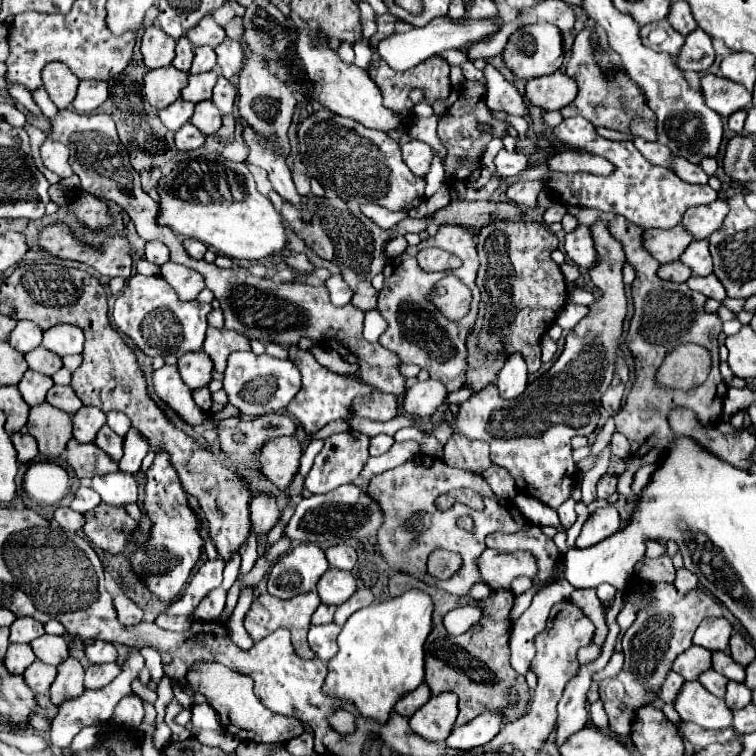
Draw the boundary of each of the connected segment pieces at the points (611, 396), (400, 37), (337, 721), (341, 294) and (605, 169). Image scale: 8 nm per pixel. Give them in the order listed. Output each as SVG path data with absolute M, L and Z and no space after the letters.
M624 386L610 388L602 398L602 406L608 410L611 416L614 416L622 406L622 398L624 398Z
M442 16L432 20L430 24L422 26L422 28L412 28L408 32L396 32L388 38L384 38L378 44L378 54L388 62L390 68L394 70L410 70L414 66L418 66L422 60L440 54L448 48L462 48L464 44L474 44L480 42L492 34L496 34L502 28L504 20L500 16L496 18L484 18L484 20L454 20L450 16Z
M338 710L338 712L334 712L334 716L330 718L332 722L332 726L334 726L334 730L338 730L340 734L350 734L350 732L354 732L354 716L350 714L350 712L346 712L346 710Z
M332 276L332 278L328 278L328 280L324 282L324 286L326 286L328 292L330 292L332 304L344 306L344 304L348 304L348 302L352 300L352 294L350 294L346 282L342 280L342 276Z
M570 150L560 152L556 158L550 158L548 168L552 172L562 172L562 174L588 172L588 174L606 176L614 172L614 164L604 156L590 154L590 152L570 152Z

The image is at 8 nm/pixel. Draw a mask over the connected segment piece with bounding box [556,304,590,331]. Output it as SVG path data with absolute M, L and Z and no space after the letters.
M568 304L564 306L564 310L558 314L558 320L556 324L563 330L572 330L574 326L588 316L590 310L584 310L584 306L574 306L574 304Z

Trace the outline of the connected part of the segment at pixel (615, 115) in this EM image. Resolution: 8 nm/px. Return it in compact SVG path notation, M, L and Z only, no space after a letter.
M586 26L574 40L572 46L572 58L566 66L566 74L572 76L578 84L578 96L566 106L562 108L562 116L570 118L570 116L582 116L588 122L592 122L594 126L604 126L610 130L618 130L618 132L626 132L632 136L640 136L644 140L656 140L656 118L654 112L650 110L644 92L640 90L640 86L636 86L636 82L632 82L628 78L628 74L624 74L622 70L612 68L606 76L606 72L602 70L602 66L596 62L596 54L594 54L594 42L592 42L592 28Z

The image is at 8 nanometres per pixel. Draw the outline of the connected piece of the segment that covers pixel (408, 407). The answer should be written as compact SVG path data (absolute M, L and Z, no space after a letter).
M426 380L418 382L408 388L402 404L402 412L414 418L428 418L432 416L442 404L446 404L448 390L442 386L442 382Z

